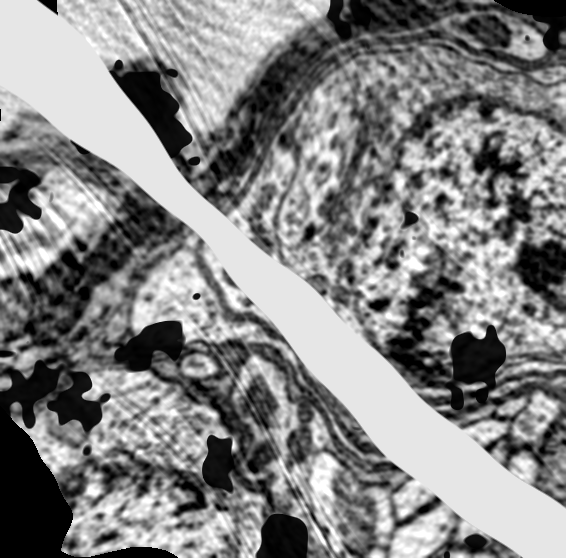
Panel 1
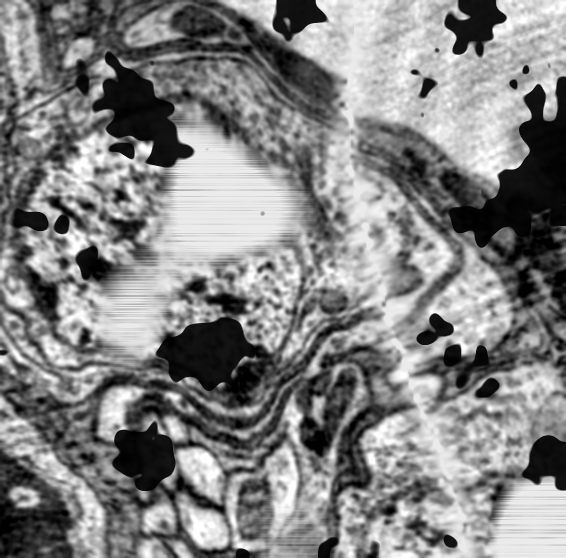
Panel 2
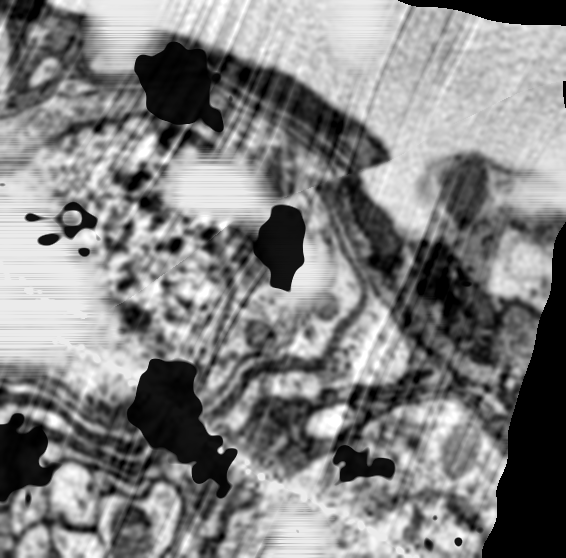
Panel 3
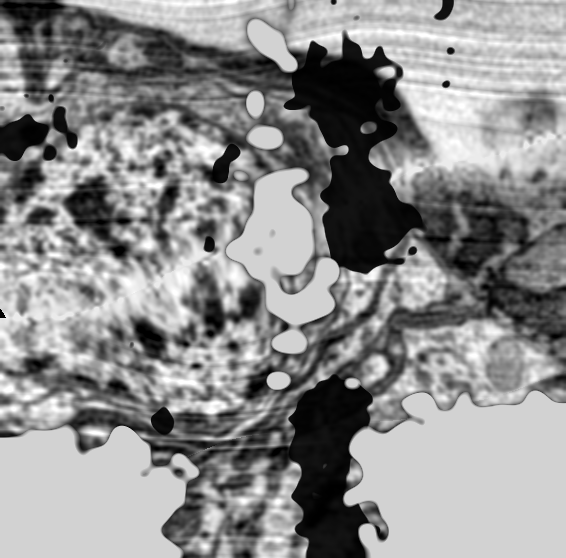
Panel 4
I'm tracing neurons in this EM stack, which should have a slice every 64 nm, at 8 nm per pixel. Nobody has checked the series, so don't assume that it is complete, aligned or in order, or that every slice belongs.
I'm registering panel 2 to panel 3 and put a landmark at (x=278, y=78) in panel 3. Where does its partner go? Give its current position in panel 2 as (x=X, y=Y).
(x=314, y=76)

